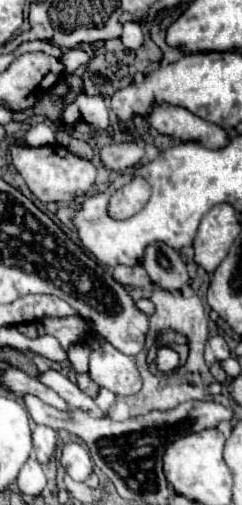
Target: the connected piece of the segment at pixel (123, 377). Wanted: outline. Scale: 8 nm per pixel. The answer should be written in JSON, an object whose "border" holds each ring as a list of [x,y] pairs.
{"border":[[[110,343],[100,345],[90,351],[90,377],[100,387],[116,395],[134,395],[142,387],[142,379],[134,361],[114,349]]]}

